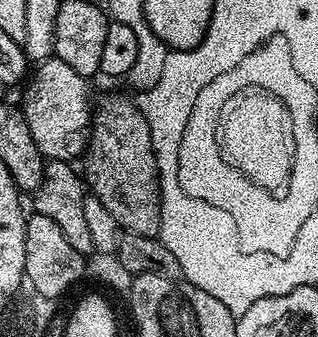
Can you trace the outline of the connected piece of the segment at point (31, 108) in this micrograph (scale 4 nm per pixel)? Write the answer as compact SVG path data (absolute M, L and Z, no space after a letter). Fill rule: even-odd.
M56 55L41 61L35 68L37 70L34 76L31 75L24 101L20 104L30 134L33 135L34 142L45 159L75 161L74 158L79 159L87 149L87 130L91 127L92 101L90 102L89 81Z

